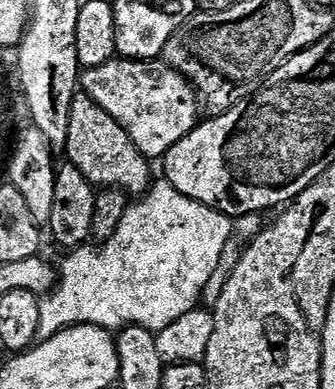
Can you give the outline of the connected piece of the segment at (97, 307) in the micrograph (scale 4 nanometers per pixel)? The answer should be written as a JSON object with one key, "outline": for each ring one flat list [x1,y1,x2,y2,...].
{"outline":[[157,178,143,195,125,209,125,216,109,240,99,246,71,248,65,254,68,256,58,263,58,289,53,290,50,297,40,300,40,339,54,337,68,327,77,327,79,323,89,323,113,333,119,333,123,327,141,327,153,333,166,329,166,325,178,321,182,313,197,310,206,281,210,281,214,269,218,269,222,249,233,242,232,223,233,220,221,211,178,193,178,189,174,189,167,179]]}

